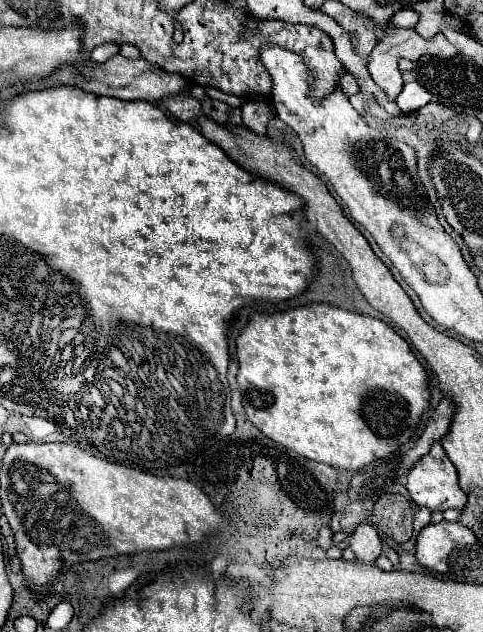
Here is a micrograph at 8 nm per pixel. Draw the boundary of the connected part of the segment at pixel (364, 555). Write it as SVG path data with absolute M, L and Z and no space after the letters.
M363 523L349 537L349 547L353 549L359 563L375 563L381 555L381 537L377 535L375 527Z

